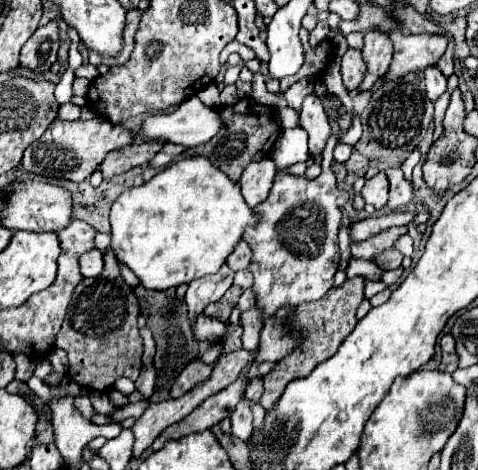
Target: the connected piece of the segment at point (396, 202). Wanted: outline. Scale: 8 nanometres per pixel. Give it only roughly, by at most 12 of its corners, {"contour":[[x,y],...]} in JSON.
{"contour":[[402,169],[384,171],[390,181],[388,209],[408,205],[412,185],[404,179]]}

